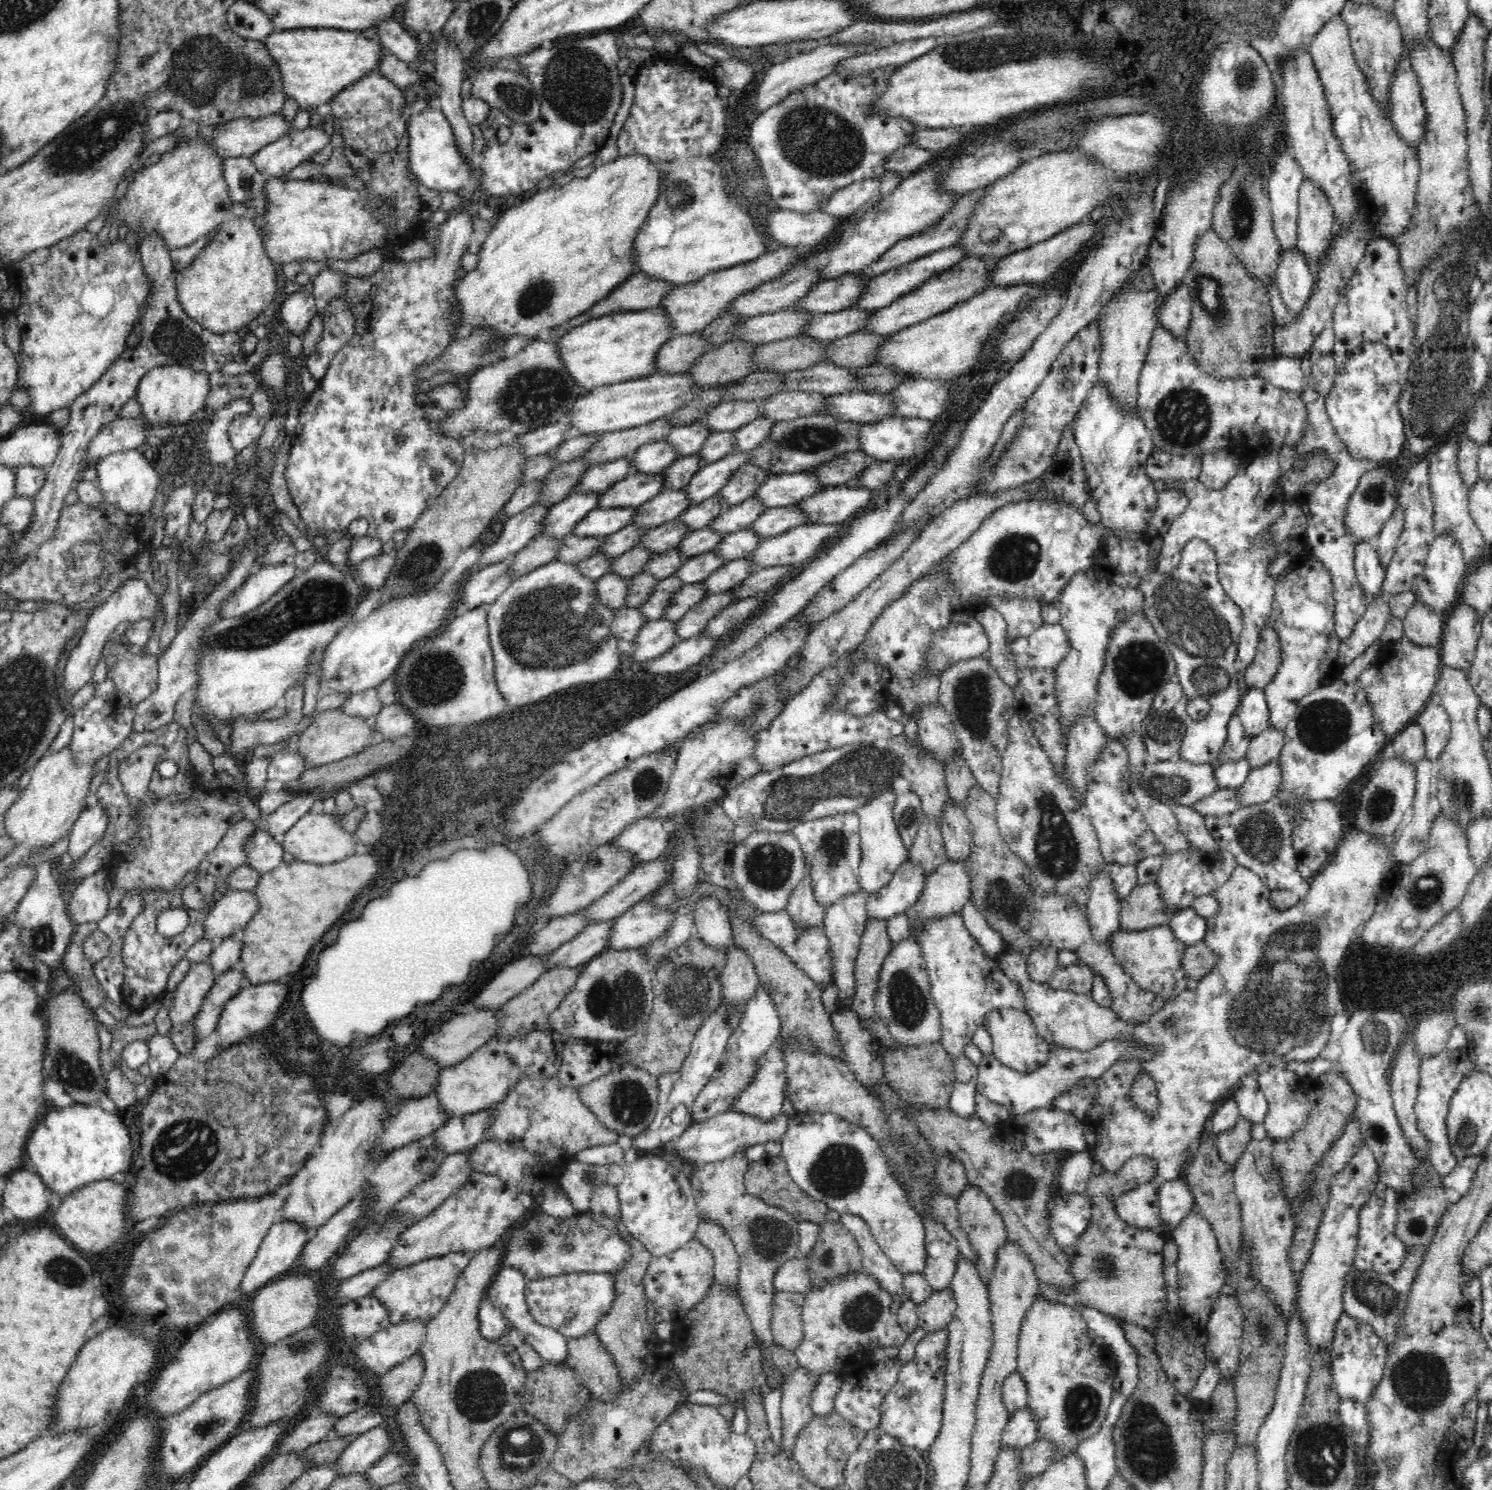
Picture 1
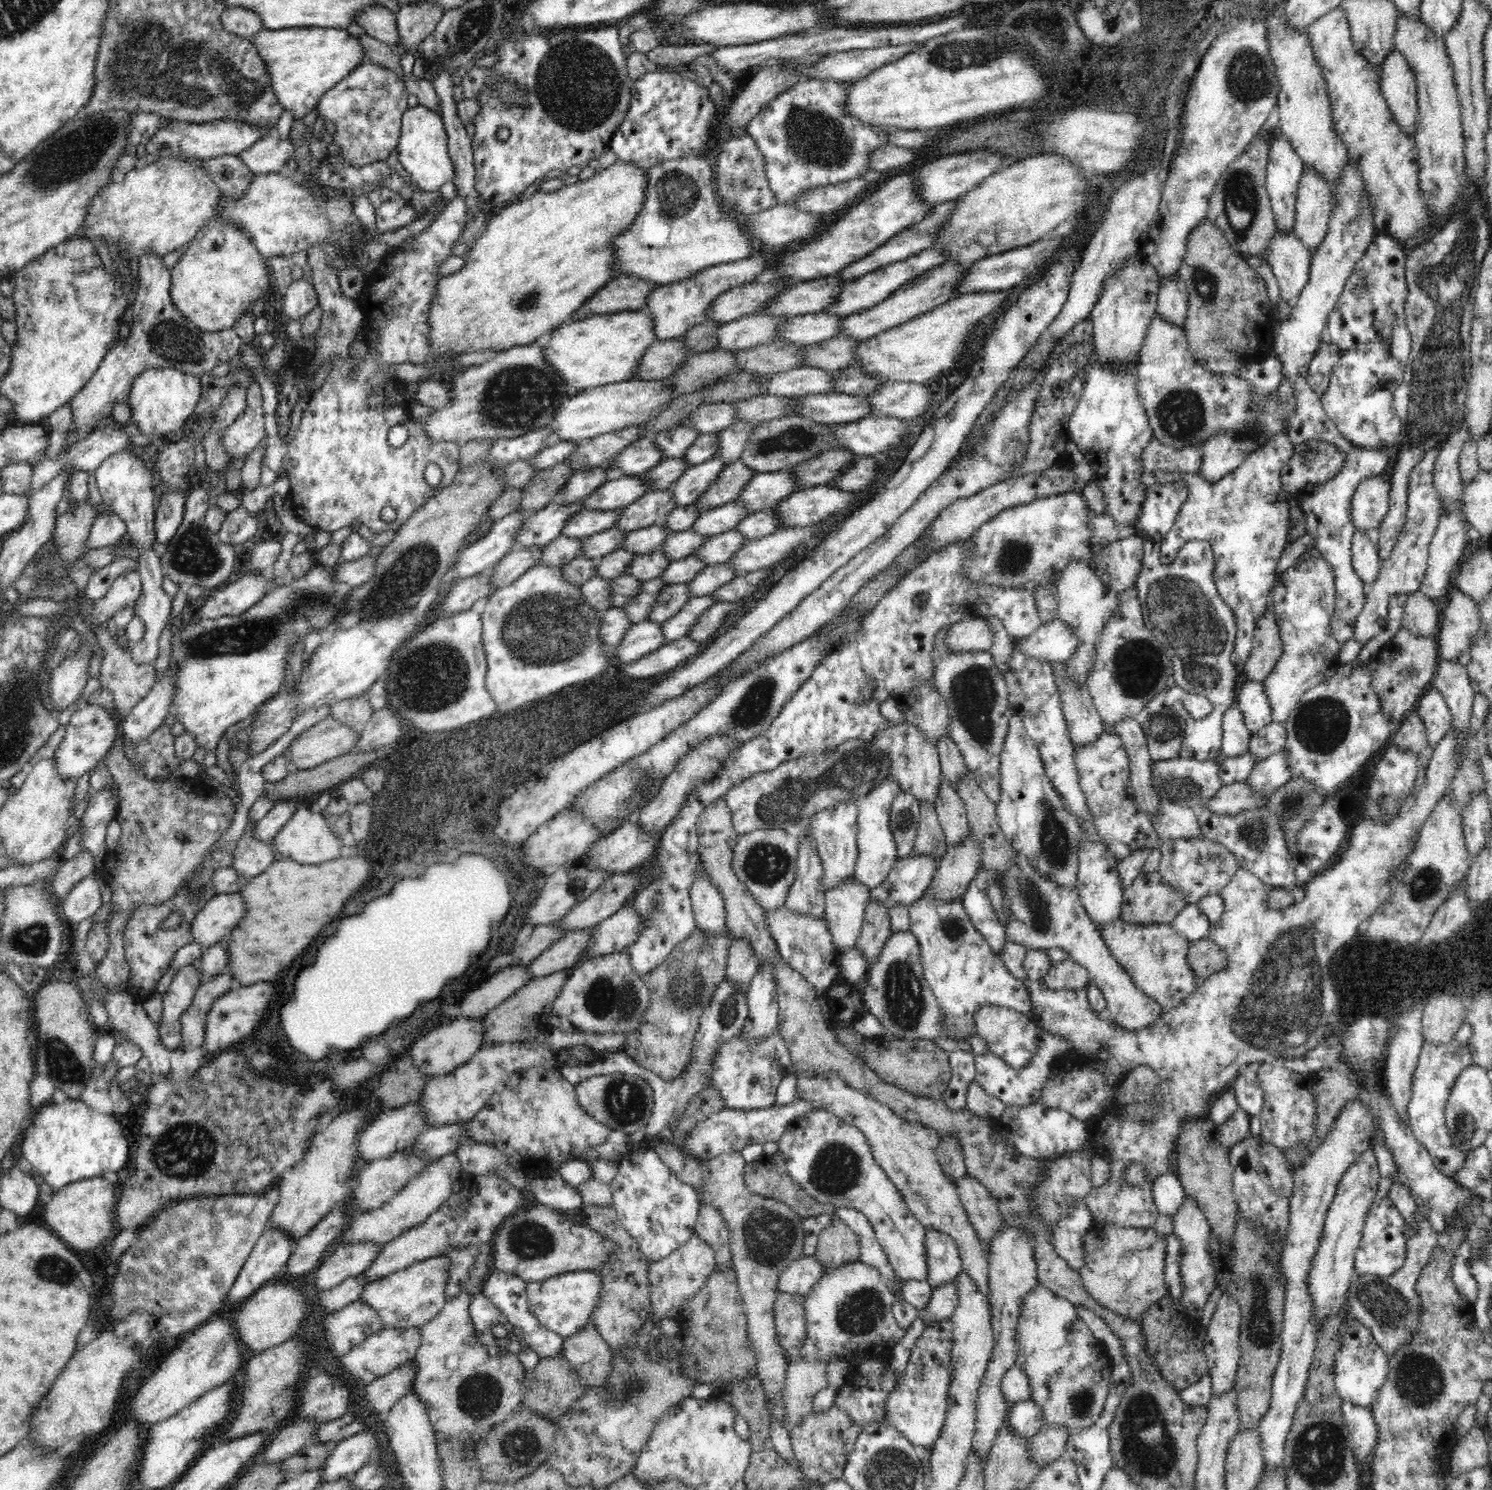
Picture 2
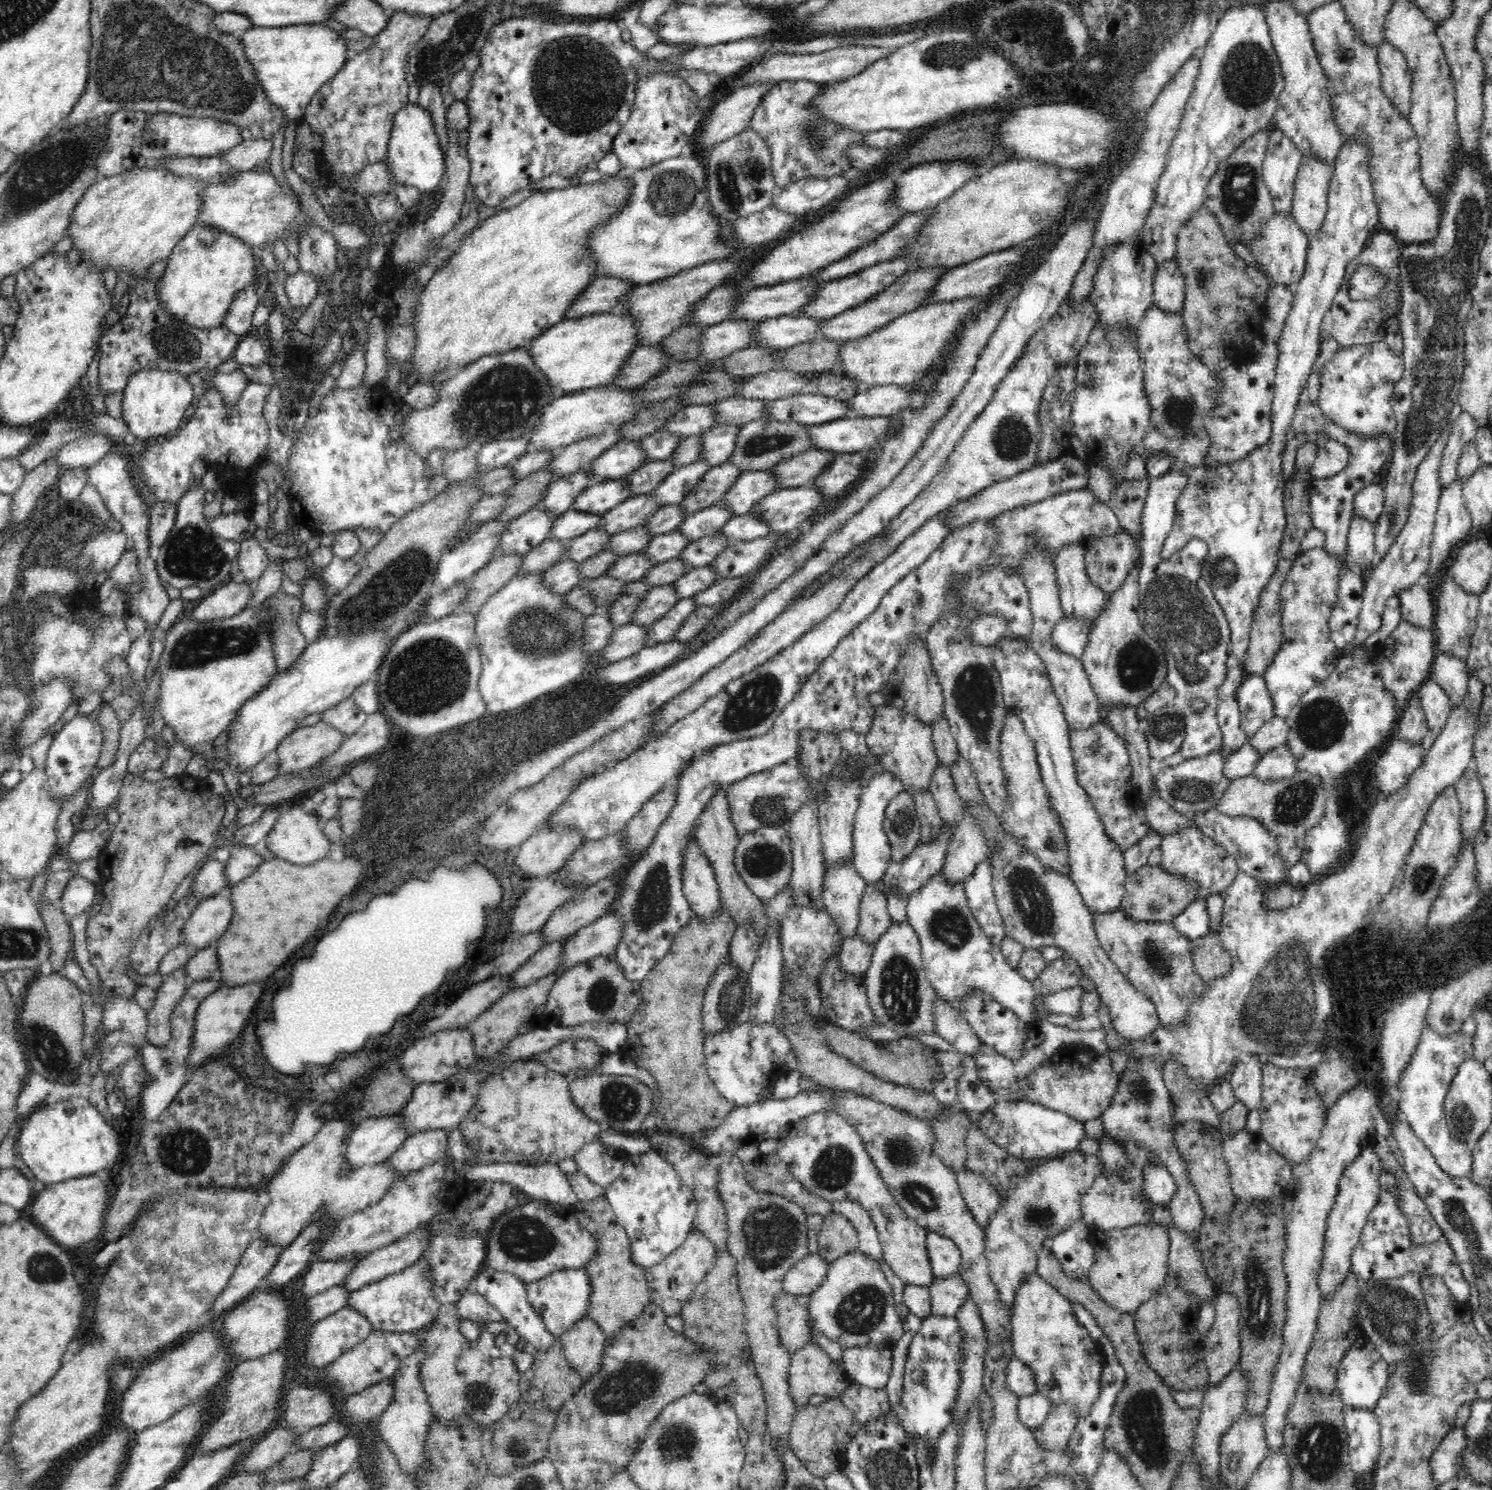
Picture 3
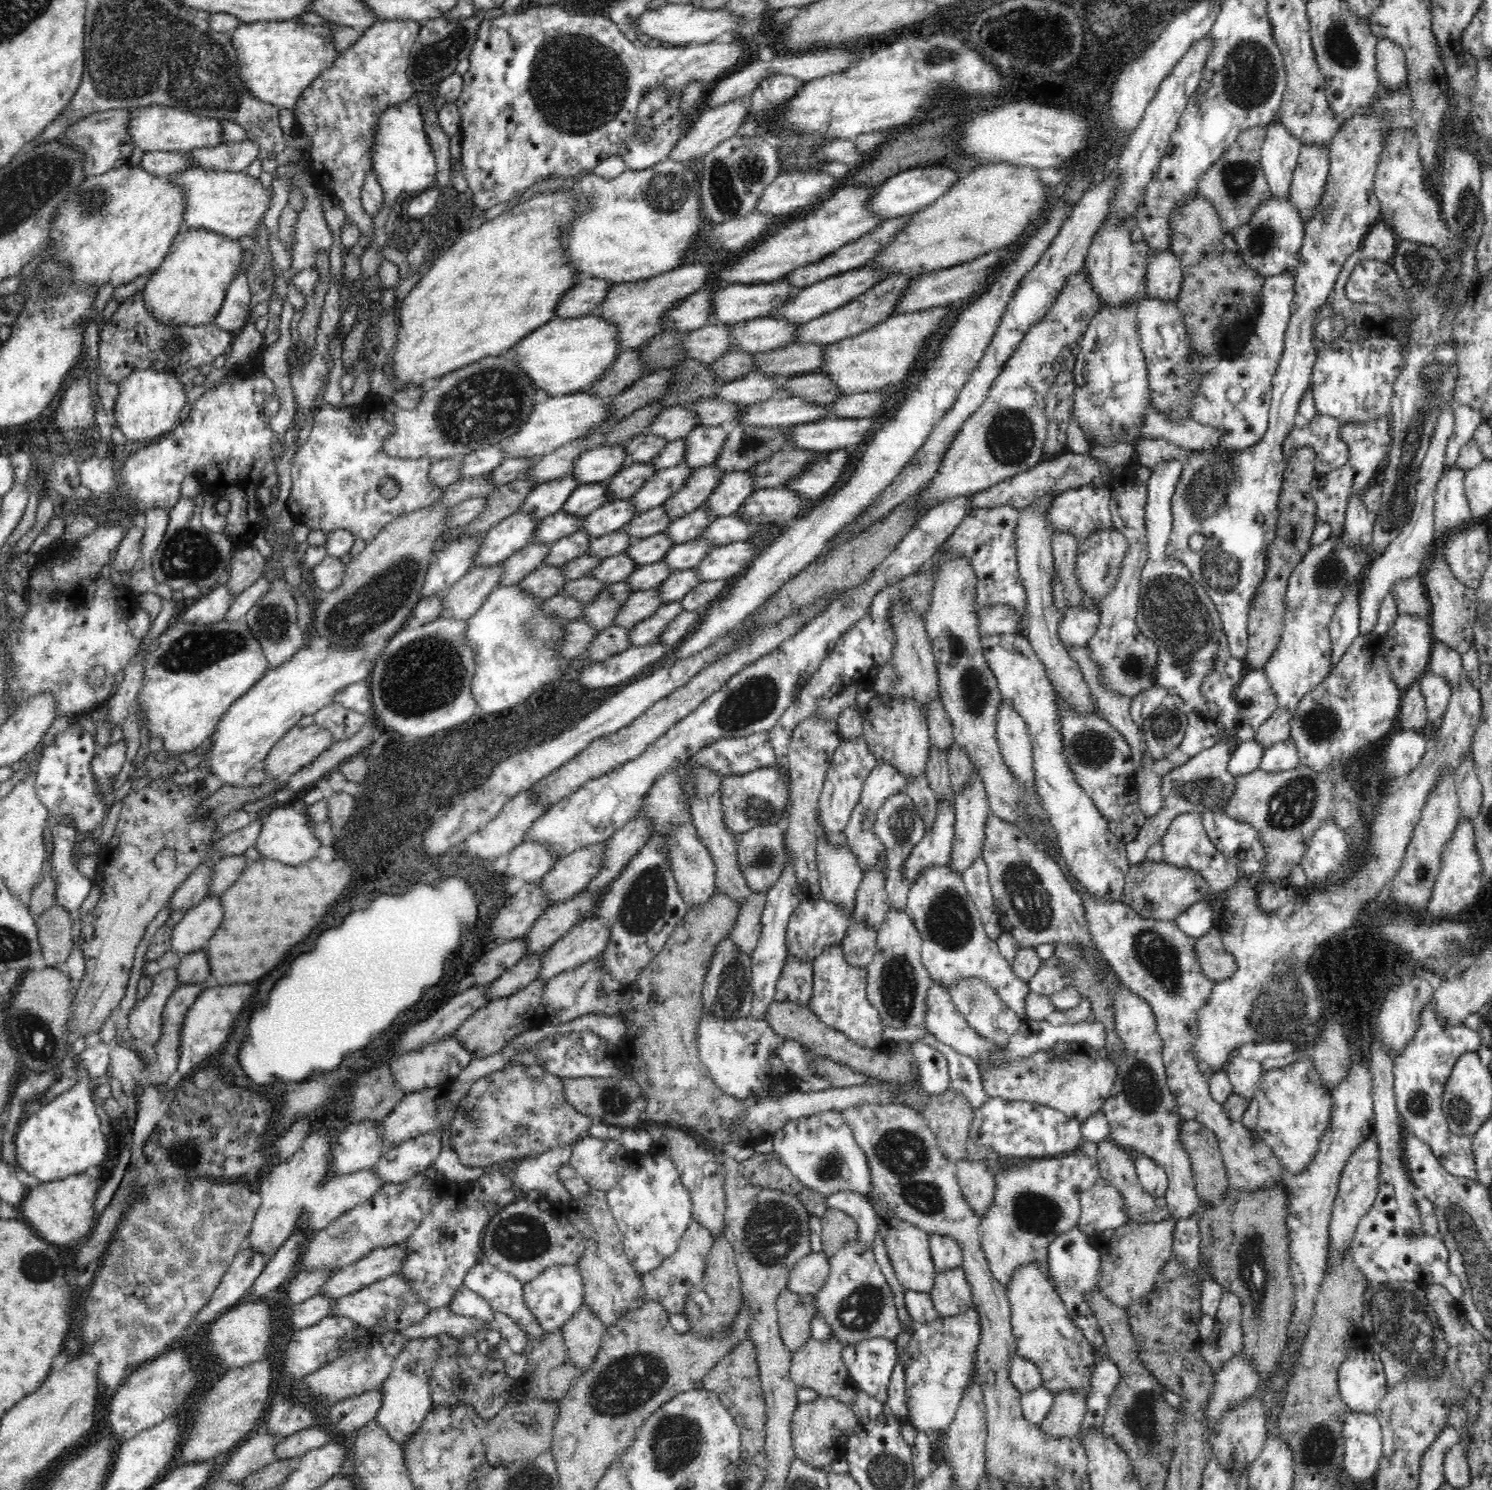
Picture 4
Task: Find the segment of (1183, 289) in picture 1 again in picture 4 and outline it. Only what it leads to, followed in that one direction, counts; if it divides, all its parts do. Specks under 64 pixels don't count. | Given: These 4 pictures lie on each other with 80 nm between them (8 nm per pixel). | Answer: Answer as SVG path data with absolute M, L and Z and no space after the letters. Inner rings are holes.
M1171 250L1151 251L1147 268L1148 295L1176 304L1183 279L1180 260Z

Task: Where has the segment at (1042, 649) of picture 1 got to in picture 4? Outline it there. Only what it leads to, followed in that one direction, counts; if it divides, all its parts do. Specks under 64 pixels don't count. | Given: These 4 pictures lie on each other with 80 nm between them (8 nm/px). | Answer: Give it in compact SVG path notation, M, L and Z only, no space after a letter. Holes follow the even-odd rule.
M1098 605L1093 607L1070 607L1059 622L1058 636L1064 646L1086 647L1100 621Z

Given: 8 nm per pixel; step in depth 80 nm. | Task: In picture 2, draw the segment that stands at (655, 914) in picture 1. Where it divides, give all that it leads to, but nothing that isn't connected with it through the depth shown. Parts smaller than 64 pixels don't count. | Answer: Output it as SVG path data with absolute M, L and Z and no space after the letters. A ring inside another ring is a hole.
M624 906L616 914L591 927L593 935L587 954L589 957L626 950L636 942L643 925L641 916L631 906Z

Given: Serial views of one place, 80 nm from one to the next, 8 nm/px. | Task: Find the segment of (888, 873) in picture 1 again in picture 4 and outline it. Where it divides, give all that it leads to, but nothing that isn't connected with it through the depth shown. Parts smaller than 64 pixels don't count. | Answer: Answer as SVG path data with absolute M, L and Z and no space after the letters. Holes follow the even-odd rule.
M886 764L878 765L864 781L858 804L854 807L853 813L845 826L847 843L850 845L850 849L854 851L856 859L858 859L858 867L862 869L862 872L876 867L886 871L886 849L880 839L874 834L873 826L878 809L885 803L886 798L896 793L905 792L906 783L906 777L903 777L893 766Z

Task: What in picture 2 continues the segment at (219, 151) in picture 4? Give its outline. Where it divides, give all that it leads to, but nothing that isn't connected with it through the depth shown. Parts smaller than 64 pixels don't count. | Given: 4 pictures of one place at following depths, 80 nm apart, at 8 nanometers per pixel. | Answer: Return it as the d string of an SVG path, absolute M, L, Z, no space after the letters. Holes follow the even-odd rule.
M276 132L260 138L237 157L254 173L284 173L286 160L294 158L294 142L281 140Z

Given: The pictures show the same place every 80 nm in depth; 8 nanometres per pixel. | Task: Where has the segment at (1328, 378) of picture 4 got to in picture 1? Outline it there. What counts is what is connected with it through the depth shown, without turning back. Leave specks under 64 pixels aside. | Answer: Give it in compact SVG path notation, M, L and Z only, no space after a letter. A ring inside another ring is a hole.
M1384 343L1360 344L1349 354L1344 368L1337 370L1334 384L1325 396L1325 406L1336 434L1354 459L1361 463L1385 466L1399 457L1406 442L1398 394L1398 366Z

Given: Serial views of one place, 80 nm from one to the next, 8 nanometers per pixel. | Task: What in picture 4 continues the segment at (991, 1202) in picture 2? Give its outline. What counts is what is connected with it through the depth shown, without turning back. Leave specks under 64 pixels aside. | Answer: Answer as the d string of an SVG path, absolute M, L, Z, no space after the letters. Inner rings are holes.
M957 1160L957 1179L968 1204L980 1216L990 1206L995 1193L995 1176L984 1161Z

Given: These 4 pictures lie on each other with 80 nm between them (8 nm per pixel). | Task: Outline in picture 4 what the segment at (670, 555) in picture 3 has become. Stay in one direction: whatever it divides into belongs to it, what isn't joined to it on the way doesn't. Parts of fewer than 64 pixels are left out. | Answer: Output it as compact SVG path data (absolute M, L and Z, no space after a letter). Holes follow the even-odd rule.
M664 534L650 535L642 539L636 539L623 554L631 557L636 565L648 565L664 560L668 550L678 543L672 543L670 537Z

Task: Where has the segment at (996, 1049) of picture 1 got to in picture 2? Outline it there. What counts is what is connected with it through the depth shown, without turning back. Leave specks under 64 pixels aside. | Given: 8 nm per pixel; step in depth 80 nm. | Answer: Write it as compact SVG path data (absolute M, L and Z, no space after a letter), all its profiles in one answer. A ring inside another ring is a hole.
M982 1006L982 1008L978 1008L973 1017L976 1034L980 1035L988 1043L990 1052L1002 1058L1012 1068L1020 1070L1037 1053L1040 1027L1032 1017L1028 1018L1015 1012L1014 1009L1000 1006Z

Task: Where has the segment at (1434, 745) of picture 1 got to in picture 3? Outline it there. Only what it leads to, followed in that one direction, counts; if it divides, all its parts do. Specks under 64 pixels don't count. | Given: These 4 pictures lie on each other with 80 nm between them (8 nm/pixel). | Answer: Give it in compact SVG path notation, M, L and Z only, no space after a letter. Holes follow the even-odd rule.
M1433 676L1428 677L1421 684L1416 694L1419 696L1422 711L1426 713L1428 728L1436 738L1447 723L1451 711L1450 697L1436 683L1436 679Z

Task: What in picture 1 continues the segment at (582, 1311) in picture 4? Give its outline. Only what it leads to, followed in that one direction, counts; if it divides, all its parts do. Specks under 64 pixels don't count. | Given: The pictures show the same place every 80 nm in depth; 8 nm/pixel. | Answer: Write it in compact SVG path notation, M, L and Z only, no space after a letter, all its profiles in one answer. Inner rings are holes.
M590 1331L577 1339L568 1339L567 1345L568 1356L566 1361L574 1369L577 1380L589 1388L591 1398L607 1401L622 1392L622 1381L614 1359L606 1347L602 1346L602 1341L595 1331Z

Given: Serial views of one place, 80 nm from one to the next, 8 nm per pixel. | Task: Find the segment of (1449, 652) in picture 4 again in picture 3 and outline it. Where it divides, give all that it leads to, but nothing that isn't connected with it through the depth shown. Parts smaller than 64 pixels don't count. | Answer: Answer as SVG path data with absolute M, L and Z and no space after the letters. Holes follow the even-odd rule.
M1436 651L1432 665L1432 676L1436 683L1448 693L1451 707L1457 707L1468 697L1467 663L1462 659Z

